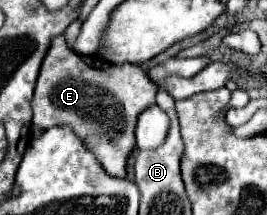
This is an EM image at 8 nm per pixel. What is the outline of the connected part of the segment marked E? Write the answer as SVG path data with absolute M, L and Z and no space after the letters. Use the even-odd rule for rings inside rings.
M58 35L52 39L48 53L42 61L42 69L36 81L34 89L34 99L32 99L32 109L34 109L34 119L40 129L50 129L54 125L70 125L74 133L84 141L94 155L98 155L100 163L104 169L114 175L114 177L124 177L126 175L126 159L130 151L134 149L134 127L136 127L136 117L150 105L154 105L158 87L148 79L148 75L142 71L140 65L108 65L106 61L98 59L96 55L76 55L74 51L68 49L68 43L64 35Z

